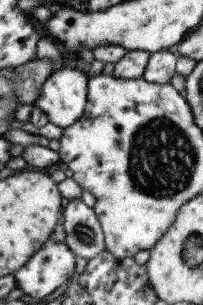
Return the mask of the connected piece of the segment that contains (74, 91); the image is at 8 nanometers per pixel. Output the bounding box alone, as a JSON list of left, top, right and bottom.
[31,67,87,128]

